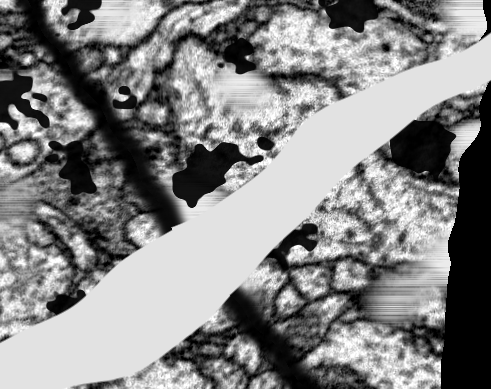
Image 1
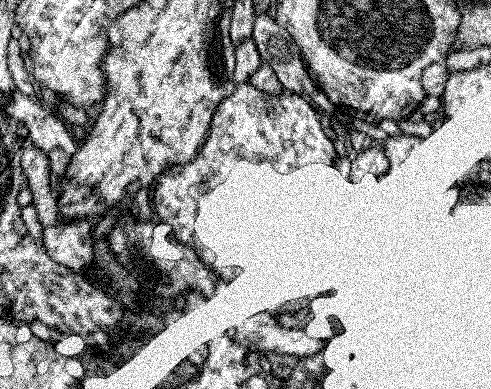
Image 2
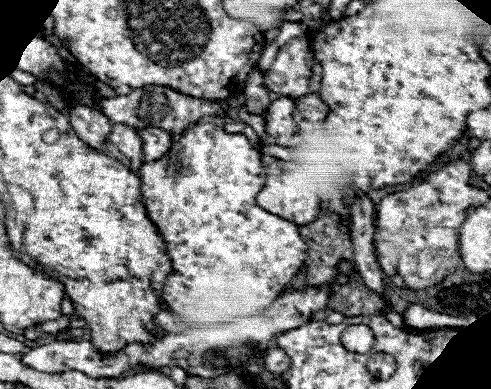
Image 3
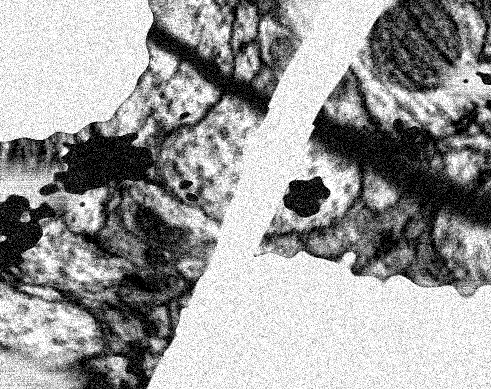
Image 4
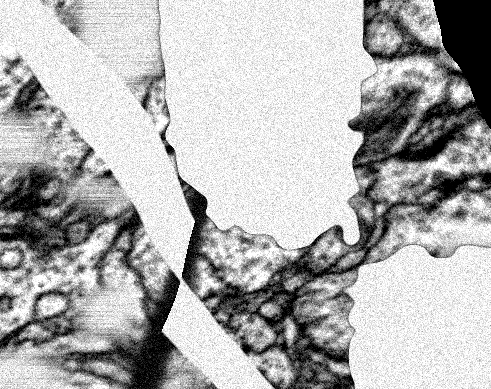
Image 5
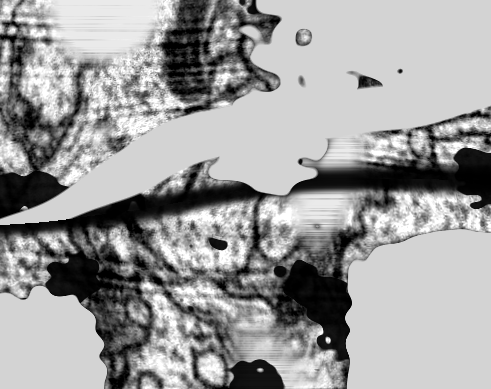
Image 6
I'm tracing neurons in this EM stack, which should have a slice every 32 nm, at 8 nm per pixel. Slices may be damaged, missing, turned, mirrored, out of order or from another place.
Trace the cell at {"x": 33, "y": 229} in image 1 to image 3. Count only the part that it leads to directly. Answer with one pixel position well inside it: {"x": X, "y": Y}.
{"x": 388, "y": 257}

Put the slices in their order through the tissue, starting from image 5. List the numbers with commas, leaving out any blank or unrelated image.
5, 6, 2, 4, 3, 1

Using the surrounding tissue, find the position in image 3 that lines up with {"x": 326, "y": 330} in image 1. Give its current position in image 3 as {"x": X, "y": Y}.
{"x": 133, "y": 90}

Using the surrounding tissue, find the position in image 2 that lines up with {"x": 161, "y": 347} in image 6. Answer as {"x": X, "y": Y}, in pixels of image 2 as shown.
{"x": 215, "y": 381}

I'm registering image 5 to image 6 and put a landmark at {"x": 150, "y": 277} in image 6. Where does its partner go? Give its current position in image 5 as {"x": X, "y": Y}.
{"x": 113, "y": 234}

